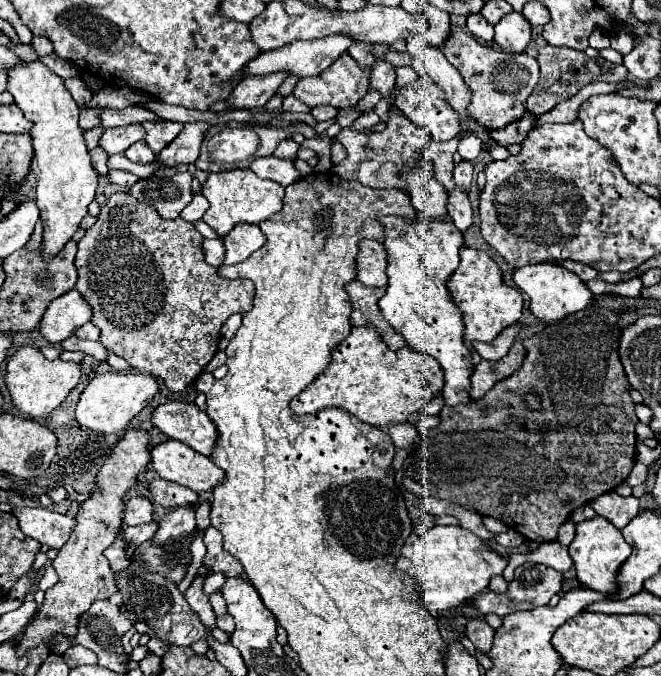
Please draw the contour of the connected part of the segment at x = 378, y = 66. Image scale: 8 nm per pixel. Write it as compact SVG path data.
M377 60L371 74L371 86L377 88L383 96L387 96L393 84L395 84L395 66L385 60Z

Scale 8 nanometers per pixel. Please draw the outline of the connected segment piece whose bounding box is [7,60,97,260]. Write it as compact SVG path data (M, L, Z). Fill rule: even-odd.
M21 62L7 72L7 92L15 98L15 104L23 110L25 118L33 122L31 138L35 148L35 160L39 166L37 182L37 206L41 210L43 240L41 256L47 260L57 256L61 248L73 238L81 220L87 216L87 206L95 198L97 172L91 166L89 152L85 148L83 132L77 126L79 108L67 92L63 78L53 74L43 62Z

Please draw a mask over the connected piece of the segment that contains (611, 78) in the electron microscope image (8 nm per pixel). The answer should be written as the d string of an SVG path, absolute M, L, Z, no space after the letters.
M551 44L543 46L539 50L539 56L537 56L537 62L541 66L541 78L537 82L537 88L531 92L529 100L527 100L527 110L533 112L533 114L545 114L549 112L555 104L571 98L573 94L577 94L583 86L587 86L589 82L595 82L595 80L605 80L605 82L621 82L629 76L627 68L623 64L611 64L609 62L609 70L603 70L605 68L605 60L601 58L589 58L585 52L577 52L573 48L555 48Z

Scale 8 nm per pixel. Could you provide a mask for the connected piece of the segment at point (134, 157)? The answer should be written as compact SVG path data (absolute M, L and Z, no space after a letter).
M145 140L133 144L129 150L125 150L125 156L127 156L131 162L137 162L137 164L149 164L151 160L155 160L155 154L153 154L151 148L145 144Z

